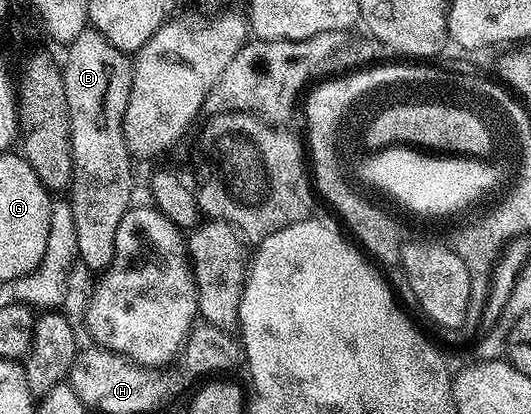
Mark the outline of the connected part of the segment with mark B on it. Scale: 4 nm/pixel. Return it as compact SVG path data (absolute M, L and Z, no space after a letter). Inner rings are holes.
M91 27L82 30L73 41L67 42L68 54L62 57L62 72L66 87L66 107L70 115L70 147L72 148L72 179L70 204L74 215L74 231L78 235L76 255L79 264L88 269L102 271L111 265L116 254L114 235L122 215L133 204L132 173L128 170L130 158L124 143L124 116L130 99L132 62L114 43L110 43L99 31Z

